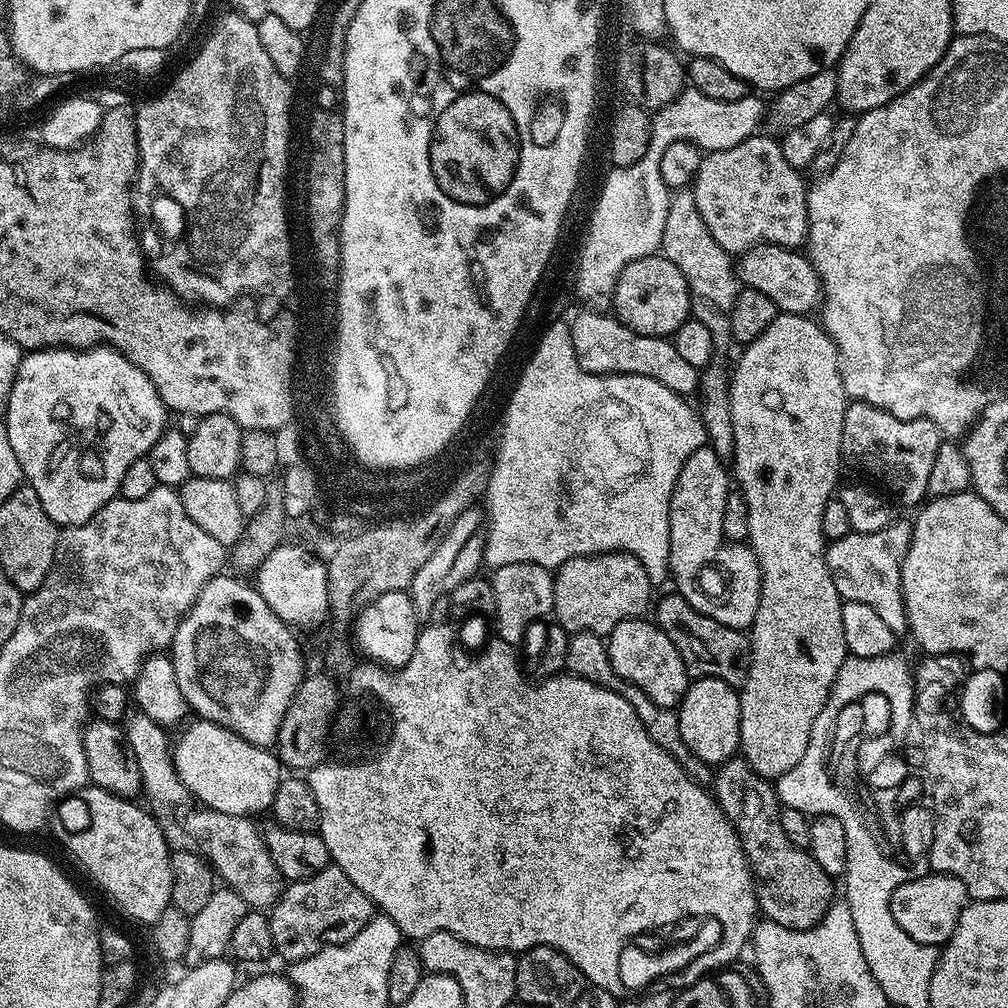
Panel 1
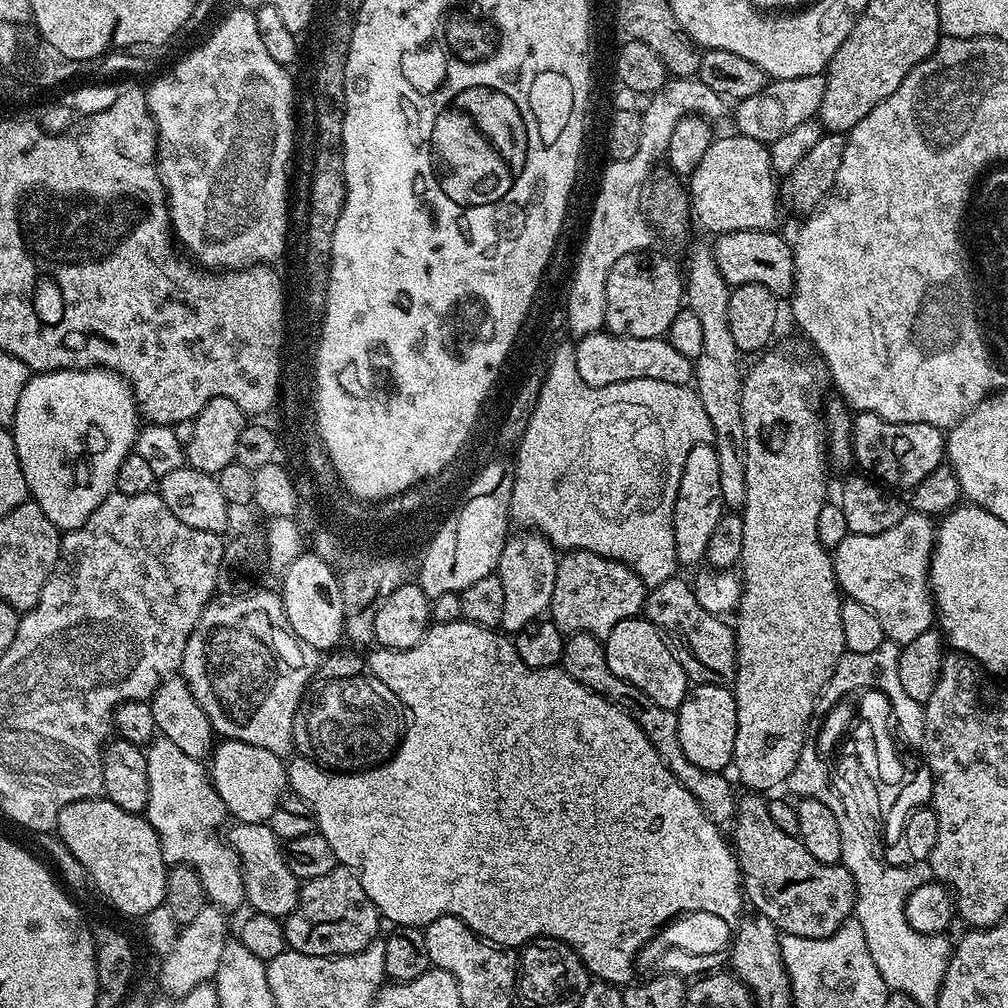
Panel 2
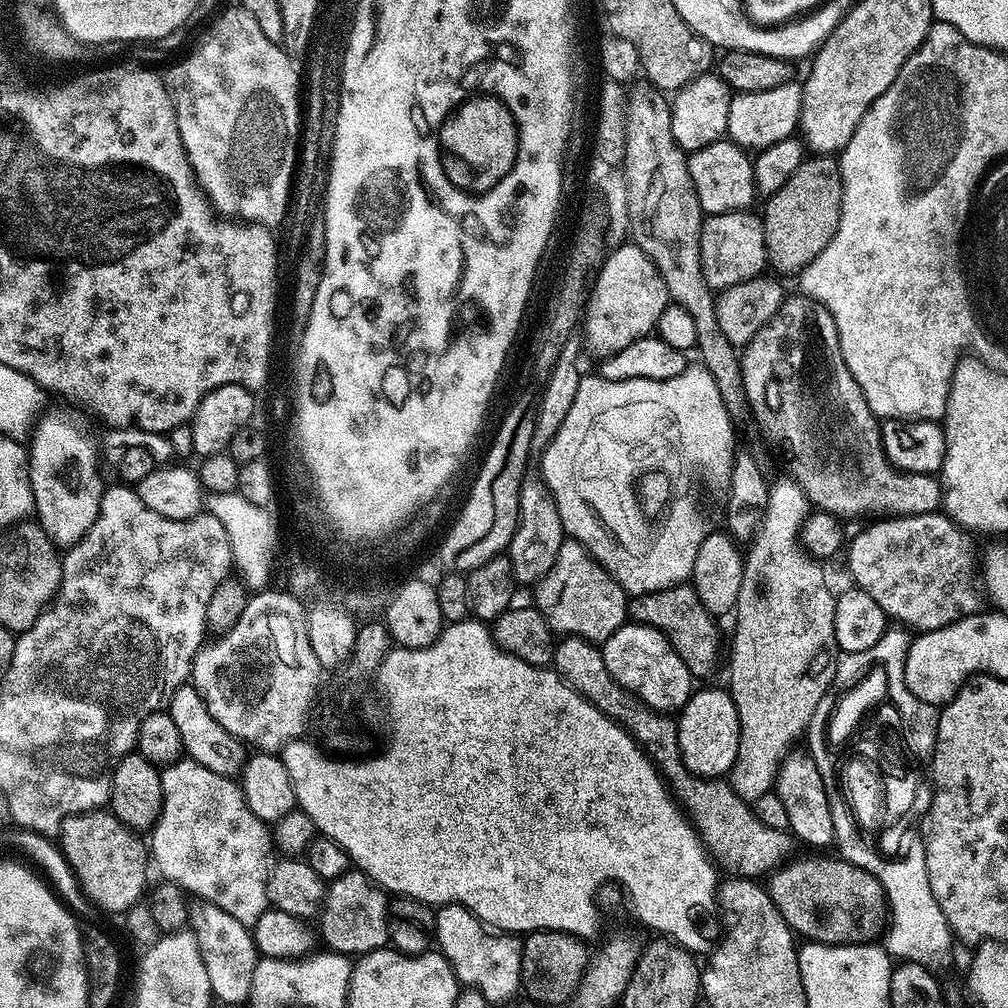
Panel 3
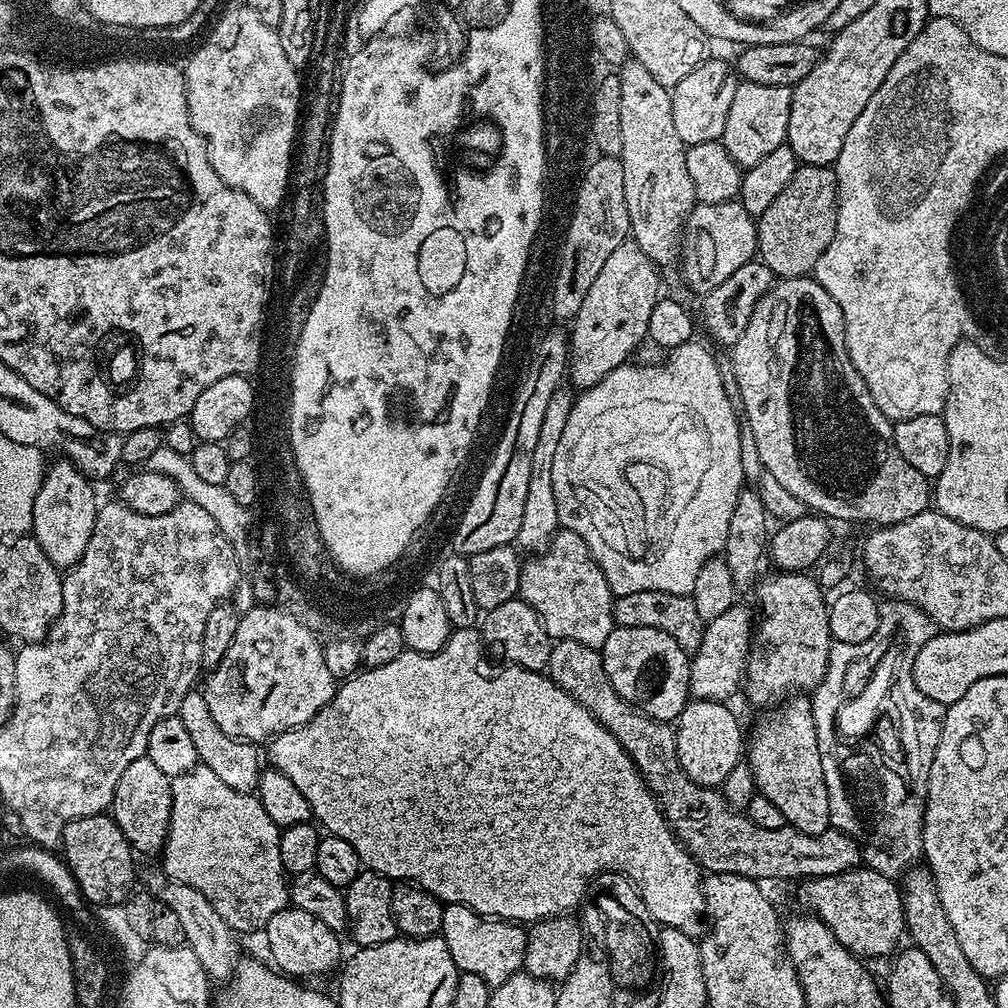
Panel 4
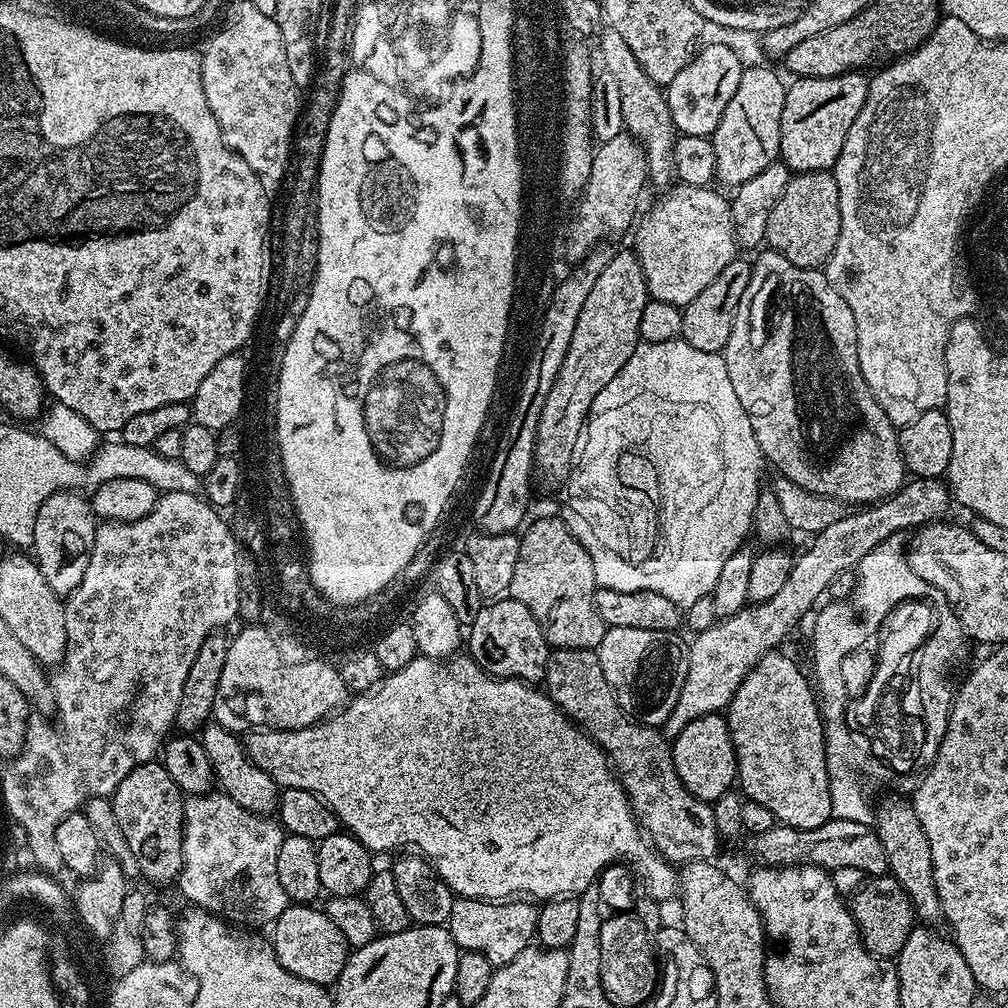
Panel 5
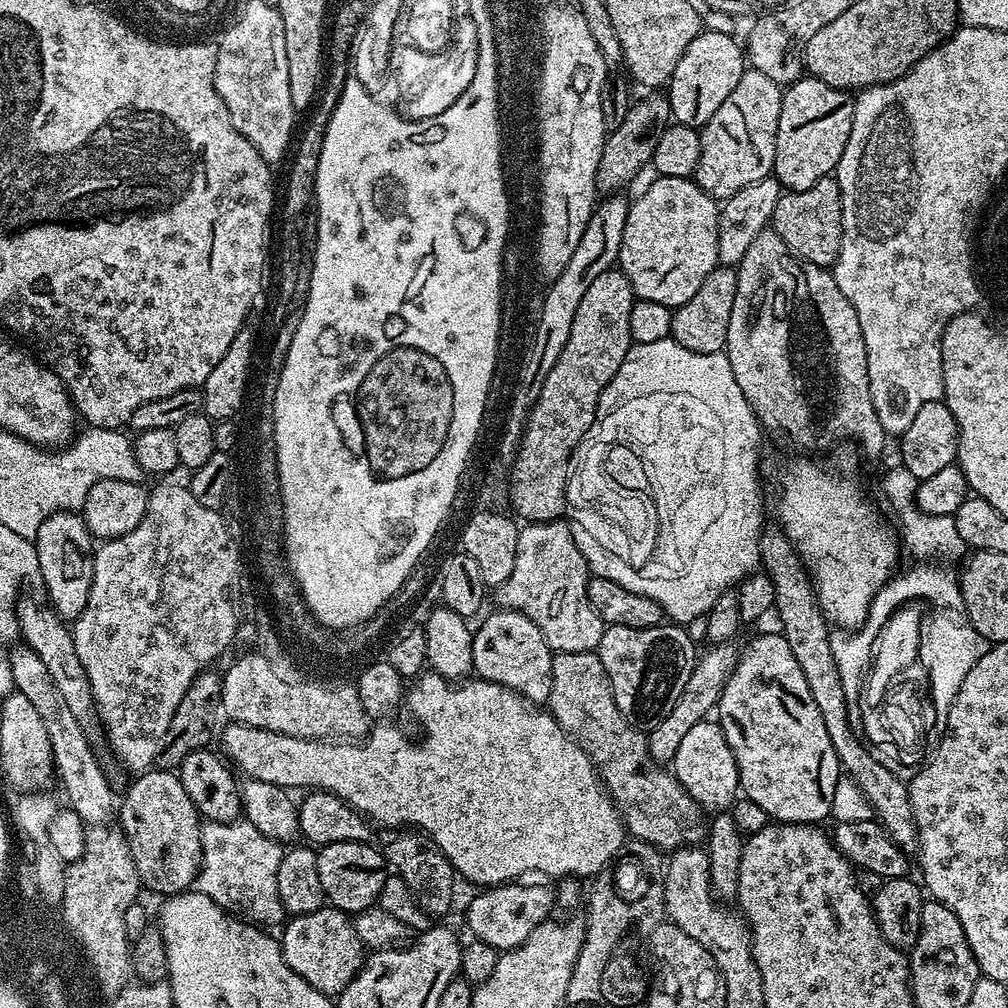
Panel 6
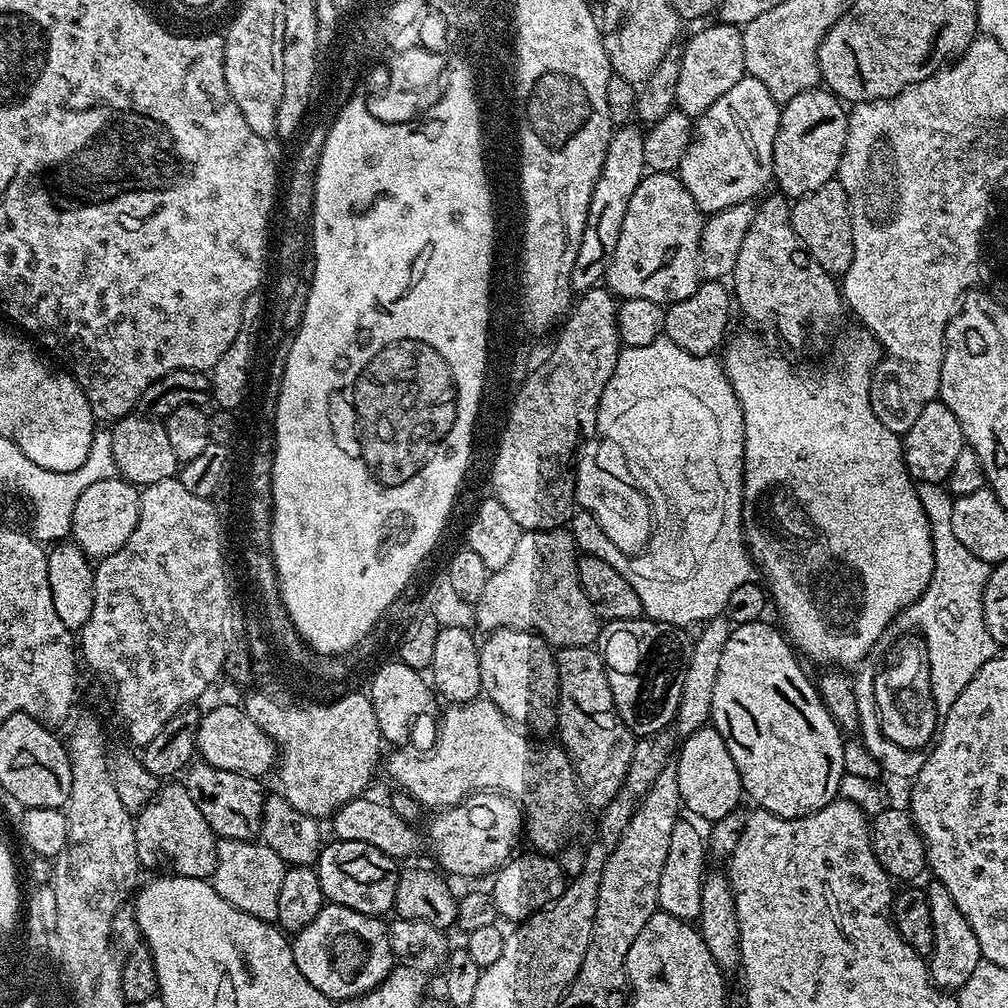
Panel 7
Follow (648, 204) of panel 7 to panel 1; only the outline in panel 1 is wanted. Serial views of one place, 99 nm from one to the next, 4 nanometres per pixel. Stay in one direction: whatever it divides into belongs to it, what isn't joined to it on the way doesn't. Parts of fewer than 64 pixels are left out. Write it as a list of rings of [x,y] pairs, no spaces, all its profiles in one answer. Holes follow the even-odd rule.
[[[759,244],[757,248],[743,253],[738,260],[738,280],[741,285],[766,294],[766,298],[770,298],[770,302],[774,302],[781,313],[808,314],[822,300],[820,276],[812,261],[803,251],[783,248],[777,244]]]

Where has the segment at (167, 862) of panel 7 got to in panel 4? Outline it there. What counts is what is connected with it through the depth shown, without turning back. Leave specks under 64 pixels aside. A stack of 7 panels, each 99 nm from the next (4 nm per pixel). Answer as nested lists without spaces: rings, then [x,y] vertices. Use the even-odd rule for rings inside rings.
[[[147,755],[138,758],[138,762],[130,762],[130,766],[126,766],[125,772],[122,773],[122,778],[118,778],[118,786],[114,790],[114,798],[112,799],[112,807],[110,809],[112,819],[116,821],[116,824],[122,830],[122,834],[128,840],[130,847],[137,853],[159,853],[168,837],[171,809],[171,779],[166,774],[162,774],[162,770],[158,770],[158,766],[154,766],[154,762],[150,762]]]

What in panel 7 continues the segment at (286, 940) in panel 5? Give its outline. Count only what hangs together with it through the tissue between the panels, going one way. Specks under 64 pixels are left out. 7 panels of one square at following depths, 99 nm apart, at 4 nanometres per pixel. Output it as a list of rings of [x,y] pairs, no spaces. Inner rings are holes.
[[[325,903],[318,918],[314,918],[314,922],[310,922],[310,926],[306,926],[301,932],[295,933],[291,946],[294,962],[298,962],[298,970],[302,970],[306,982],[322,990],[322,994],[326,994],[326,998],[330,998],[333,1002],[349,1000],[355,996],[361,996],[371,988],[378,987],[392,973],[394,967],[394,957],[385,921],[362,914],[358,910],[350,910],[341,904]]]

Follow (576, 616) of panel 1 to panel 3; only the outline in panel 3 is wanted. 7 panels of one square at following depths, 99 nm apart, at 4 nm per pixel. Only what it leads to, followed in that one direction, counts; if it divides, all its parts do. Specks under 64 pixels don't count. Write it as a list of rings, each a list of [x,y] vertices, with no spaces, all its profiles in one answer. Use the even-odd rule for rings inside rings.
[[[571,538],[565,539],[553,568],[539,580],[535,590],[534,607],[544,615],[553,633],[561,637],[580,636],[584,640],[603,642],[630,616],[630,597],[623,586],[589,554],[583,544]]]

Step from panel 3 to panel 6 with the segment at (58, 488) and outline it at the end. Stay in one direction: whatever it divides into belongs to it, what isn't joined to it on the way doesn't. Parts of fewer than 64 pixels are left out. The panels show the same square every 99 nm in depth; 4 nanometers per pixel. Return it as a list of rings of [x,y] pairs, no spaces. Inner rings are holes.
[[[53,512],[50,518],[46,518],[46,522],[42,522],[34,543],[38,554],[38,566],[40,567],[39,579],[44,580],[44,588],[48,591],[47,603],[62,621],[77,620],[90,598],[92,561],[94,559],[94,540],[88,531],[88,527],[84,524],[83,515],[76,512]]]

